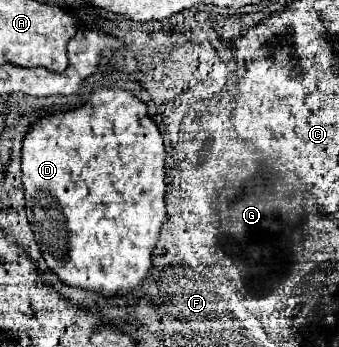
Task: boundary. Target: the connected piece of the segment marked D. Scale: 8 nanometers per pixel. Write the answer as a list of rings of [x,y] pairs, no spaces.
[[[99,88],[91,94],[89,102],[61,114],[51,114],[43,116],[37,122],[33,122],[23,138],[23,148],[21,148],[21,180],[25,188],[25,212],[27,220],[31,224],[31,230],[35,234],[35,240],[43,252],[45,262],[49,268],[69,286],[77,288],[87,288],[87,290],[97,290],[103,294],[127,294],[135,286],[139,286],[141,280],[145,280],[151,272],[151,252],[159,240],[161,224],[165,220],[165,148],[163,148],[163,138],[155,122],[147,116],[147,106],[129,90],[123,88]]]

